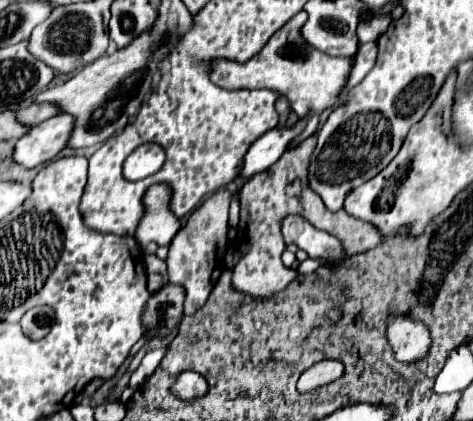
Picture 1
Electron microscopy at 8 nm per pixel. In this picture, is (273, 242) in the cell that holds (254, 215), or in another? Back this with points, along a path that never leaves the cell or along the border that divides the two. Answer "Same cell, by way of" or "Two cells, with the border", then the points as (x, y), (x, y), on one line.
Same cell, by way of (259, 242)

